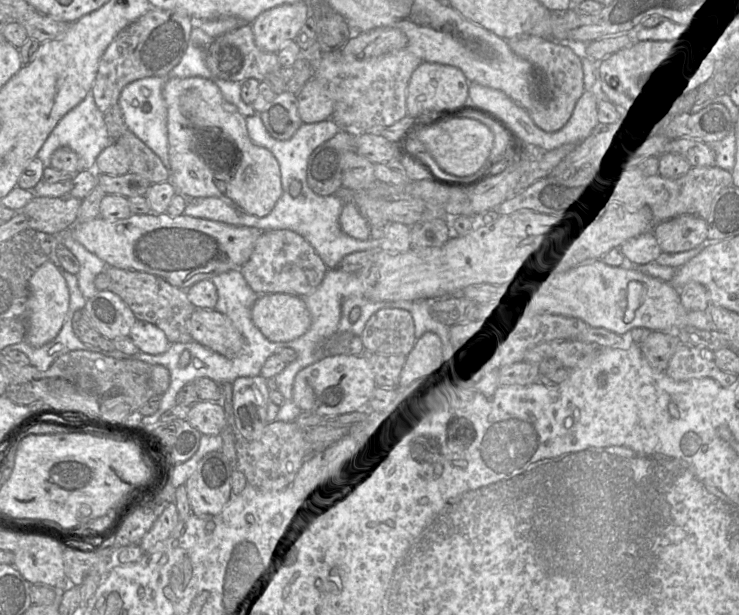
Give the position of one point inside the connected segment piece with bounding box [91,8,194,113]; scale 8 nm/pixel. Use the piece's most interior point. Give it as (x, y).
(152, 45)

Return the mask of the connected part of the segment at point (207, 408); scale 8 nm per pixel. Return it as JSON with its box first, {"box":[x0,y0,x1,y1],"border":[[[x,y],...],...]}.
{"box":[187,400,227,435],"border":[[[200,400],[191,405],[187,421],[201,434],[220,435],[227,426],[224,408],[219,403]]]}

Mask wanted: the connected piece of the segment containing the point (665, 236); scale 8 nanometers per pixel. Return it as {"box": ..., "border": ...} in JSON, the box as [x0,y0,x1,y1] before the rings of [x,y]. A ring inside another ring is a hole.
{"box":[652,214,707,252],"border":[[[683,214],[656,224],[652,232],[662,252],[685,252],[706,240],[707,222],[699,216]]]}

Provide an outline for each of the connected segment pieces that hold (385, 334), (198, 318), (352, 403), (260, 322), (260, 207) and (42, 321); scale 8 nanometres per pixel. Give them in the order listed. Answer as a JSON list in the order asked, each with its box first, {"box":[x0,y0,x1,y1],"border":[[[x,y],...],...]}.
[{"box":[360,309,416,356],"border":[[[402,309],[377,311],[360,337],[366,353],[381,355],[407,356],[416,343],[413,318]]]},{"box":[187,308,246,359],"border":[[[196,308],[187,328],[194,341],[228,359],[237,357],[246,346],[246,340],[231,319],[215,309]]]},{"box":[293,356,376,416],"border":[[[326,356],[297,373],[293,384],[293,402],[302,412],[340,416],[364,408],[376,387],[373,370],[364,356]]]},{"box":[251,293,312,342],"border":[[[271,293],[255,301],[251,318],[263,335],[272,342],[288,342],[304,335],[312,318],[302,297]]]},{"box":[162,78,283,217],"border":[[[171,78],[162,89],[167,106],[170,179],[187,198],[220,197],[240,210],[264,217],[283,193],[277,159],[249,137],[246,117],[226,101],[212,79]]]},{"box":[25,260,69,348],"border":[[[49,260],[42,264],[29,281],[27,332],[25,342],[35,348],[51,342],[60,333],[69,310],[69,290],[59,269]]]}]

